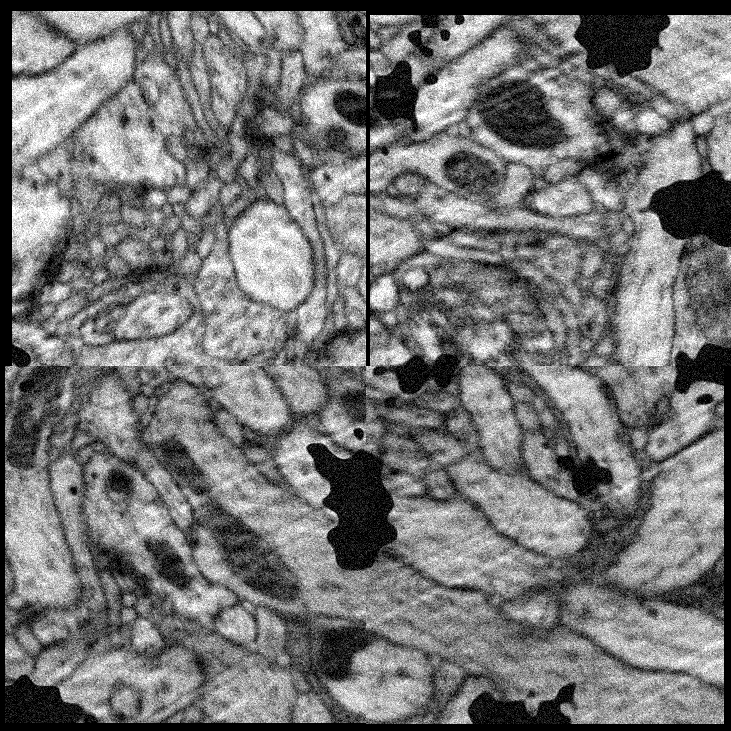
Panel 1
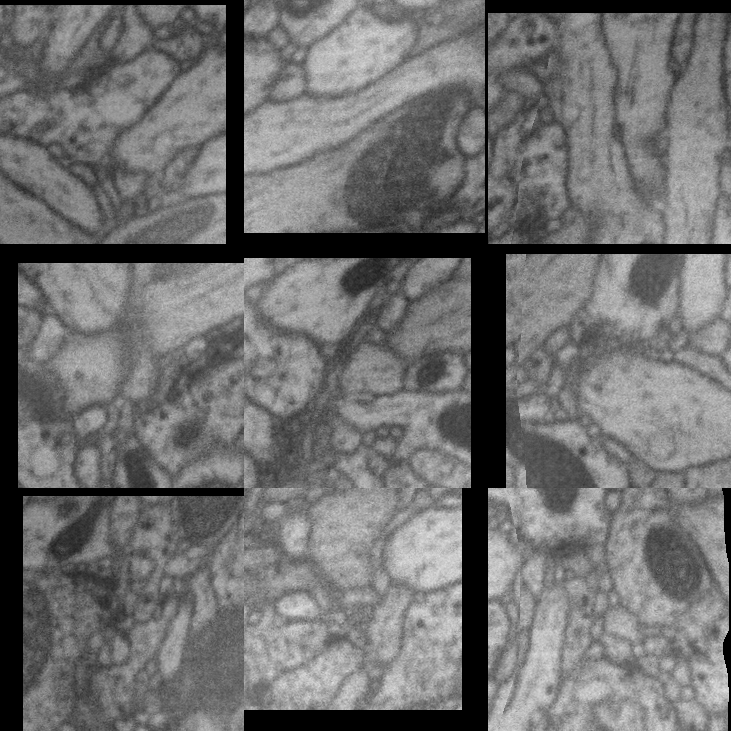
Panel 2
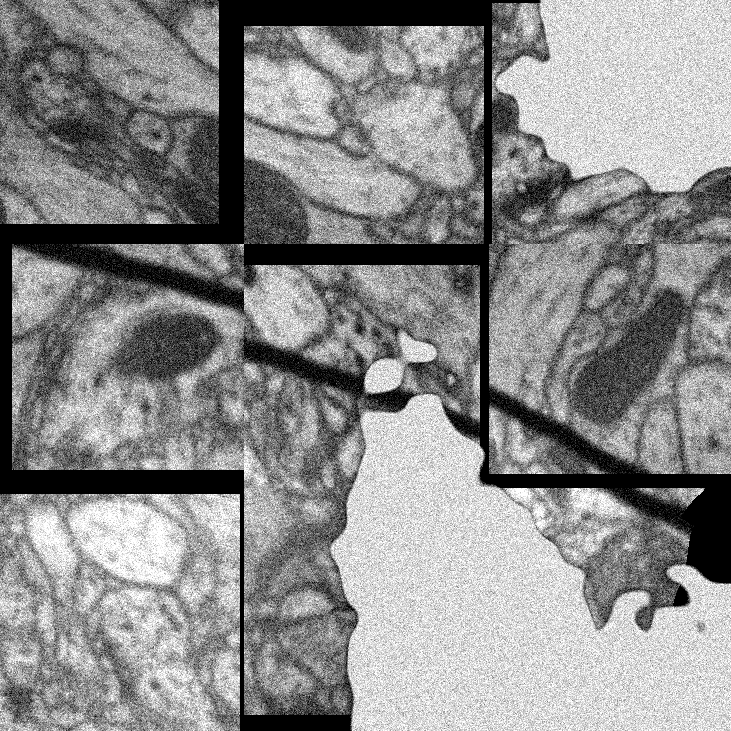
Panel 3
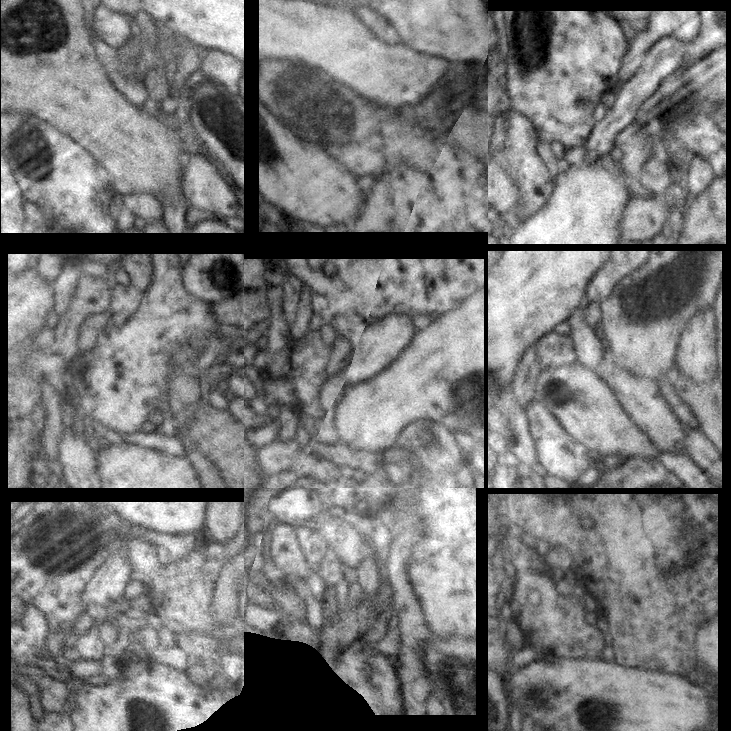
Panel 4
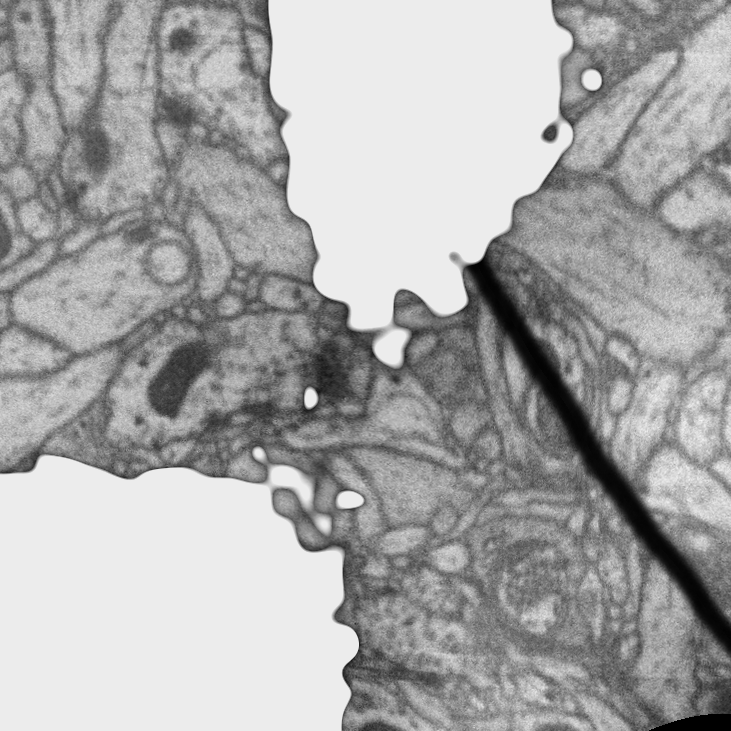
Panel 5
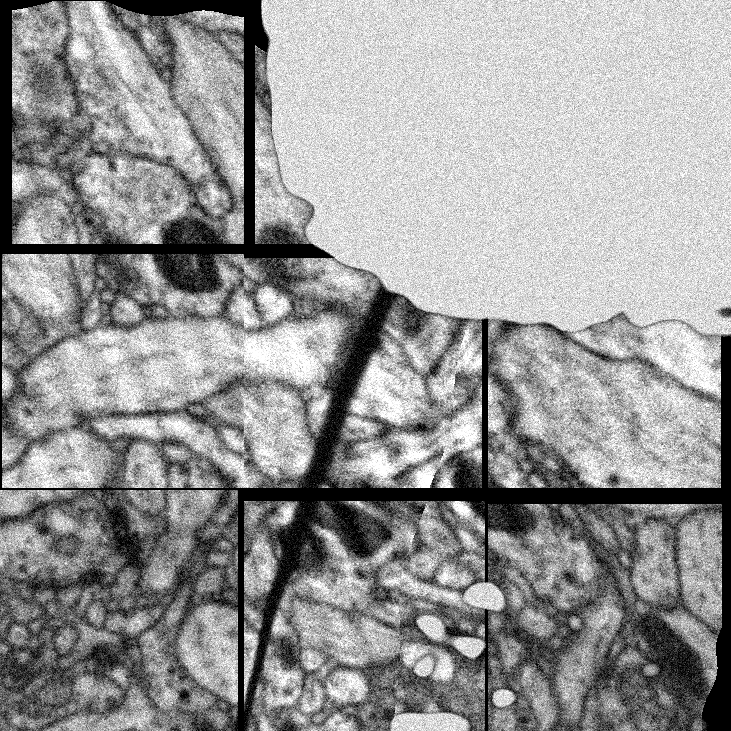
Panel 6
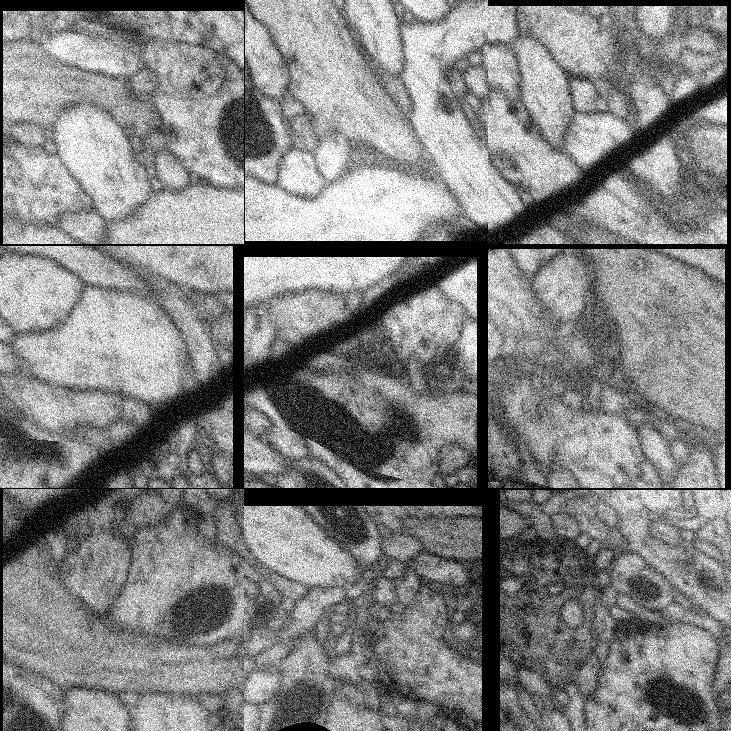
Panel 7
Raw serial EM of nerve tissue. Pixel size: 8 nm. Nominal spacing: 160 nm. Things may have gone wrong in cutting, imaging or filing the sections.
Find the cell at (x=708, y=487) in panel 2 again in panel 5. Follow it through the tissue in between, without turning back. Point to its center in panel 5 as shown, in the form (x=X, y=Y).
(x=19, y=352)

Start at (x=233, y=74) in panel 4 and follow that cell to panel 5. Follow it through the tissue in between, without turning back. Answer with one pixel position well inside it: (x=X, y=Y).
(x=263, y=51)

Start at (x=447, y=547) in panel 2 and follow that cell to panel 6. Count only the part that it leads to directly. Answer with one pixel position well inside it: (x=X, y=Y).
(x=223, y=650)

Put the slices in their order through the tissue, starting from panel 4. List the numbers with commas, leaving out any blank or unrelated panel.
4, 3, 2, 5, 1, 6, 7

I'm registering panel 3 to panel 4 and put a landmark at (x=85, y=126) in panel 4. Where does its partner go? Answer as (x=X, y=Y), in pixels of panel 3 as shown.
(x=26, y=185)

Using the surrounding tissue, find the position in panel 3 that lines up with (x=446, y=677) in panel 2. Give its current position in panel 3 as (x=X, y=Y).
(x=141, y=686)

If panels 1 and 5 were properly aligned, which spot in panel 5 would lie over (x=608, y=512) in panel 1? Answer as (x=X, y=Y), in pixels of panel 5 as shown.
(x=644, y=54)

